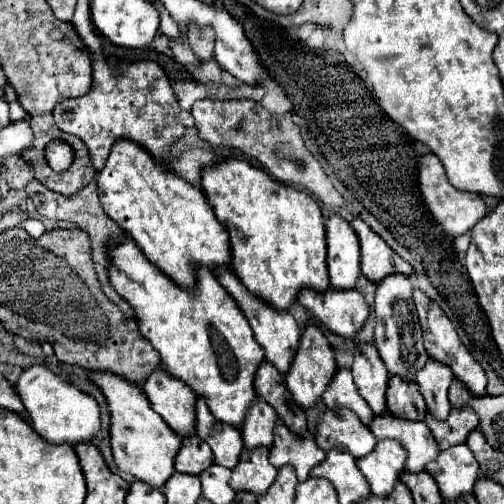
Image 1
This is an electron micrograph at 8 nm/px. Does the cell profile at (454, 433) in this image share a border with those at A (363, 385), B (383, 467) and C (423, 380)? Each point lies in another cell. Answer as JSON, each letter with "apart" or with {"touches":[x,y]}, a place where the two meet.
{"A":"apart","B":"apart","C":{"touches":[438,420]}}

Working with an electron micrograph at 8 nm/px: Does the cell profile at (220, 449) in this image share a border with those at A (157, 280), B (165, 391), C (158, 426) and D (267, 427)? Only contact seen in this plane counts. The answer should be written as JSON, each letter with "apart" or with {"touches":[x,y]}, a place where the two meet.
{"A":{"touches":[215,417]},"B":{"touches":[196,415]},"C":"apart","D":{"touches":[242,439]}}

